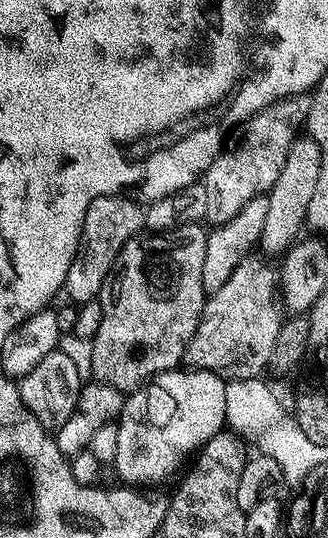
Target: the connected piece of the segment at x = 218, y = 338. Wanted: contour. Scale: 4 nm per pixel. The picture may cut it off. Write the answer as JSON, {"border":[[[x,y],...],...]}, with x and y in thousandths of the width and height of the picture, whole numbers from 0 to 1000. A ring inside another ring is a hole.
{"border":[[[753,476],[704,506],[704,515],[692,519],[692,528],[668,535],[668,543],[634,548],[625,556],[625,571],[607,595],[607,610],[595,610],[595,625],[564,649],[561,671],[579,682],[607,688],[637,688],[649,695],[677,699],[695,697],[695,688],[723,688],[716,701],[729,706],[756,703],[793,703],[811,691],[814,682],[832,671],[838,654],[838,632],[851,632],[851,610],[863,597],[863,552],[851,530],[851,502],[820,487],[805,487],[796,480]]]}

